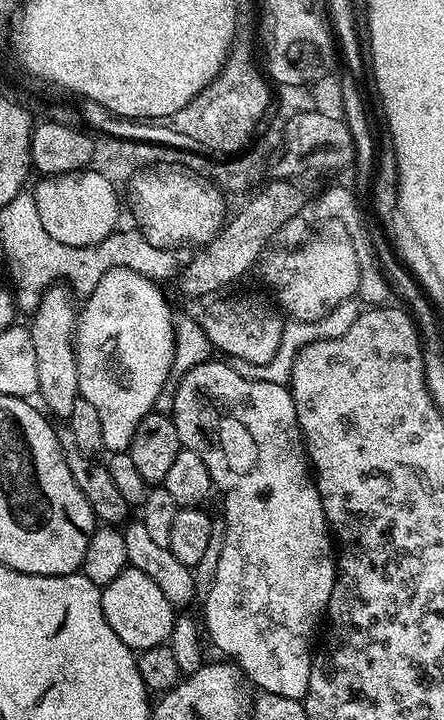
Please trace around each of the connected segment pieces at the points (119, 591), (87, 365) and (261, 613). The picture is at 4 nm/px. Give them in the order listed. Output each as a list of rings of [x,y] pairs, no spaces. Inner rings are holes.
[[[131,566],[125,568],[114,582],[103,585],[100,597],[102,598],[102,614],[106,614],[106,622],[110,622],[110,630],[122,638],[127,648],[137,653],[145,652],[165,643],[172,632],[174,609],[172,603],[158,590],[158,582],[153,582],[142,570]]]
[[[112,268],[87,293],[85,300],[88,301],[82,304],[78,312],[74,339],[77,386],[82,399],[90,402],[94,410],[98,410],[98,418],[102,421],[102,442],[109,453],[128,449],[134,438],[134,430],[138,430],[138,422],[142,422],[142,418],[146,418],[146,414],[155,409],[156,399],[174,362],[174,313],[159,286],[155,279],[132,269]]]
[[[216,358],[208,360],[205,364],[194,365],[190,371],[181,378],[180,384],[176,388],[176,396],[173,398],[173,408],[171,410],[171,417],[176,421],[176,429],[178,430],[178,438],[180,439],[181,445],[187,451],[198,454],[198,458],[202,458],[202,462],[206,462],[206,470],[210,470],[210,478],[212,479],[213,485],[224,495],[224,512],[222,512],[222,519],[225,522],[225,534],[224,540],[218,544],[218,552],[220,550],[220,557],[216,560],[216,573],[212,576],[212,589],[208,592],[208,597],[204,600],[204,624],[208,627],[208,634],[206,630],[206,636],[212,639],[212,644],[220,652],[225,652],[225,657],[231,658],[236,667],[240,669],[241,673],[245,677],[248,676],[257,684],[257,689],[260,692],[269,692],[270,694],[278,694],[282,698],[290,698],[291,700],[303,701],[306,690],[308,689],[308,683],[310,682],[310,670],[312,669],[312,658],[314,655],[314,640],[312,644],[312,631],[315,630],[316,624],[315,620],[325,615],[326,609],[328,607],[328,599],[330,594],[334,590],[334,582],[336,581],[336,556],[334,555],[334,540],[330,535],[329,528],[330,525],[324,518],[324,511],[322,510],[322,502],[320,501],[320,491],[316,489],[314,483],[313,473],[310,471],[310,461],[306,455],[306,449],[304,447],[304,437],[300,434],[300,423],[296,417],[296,407],[294,406],[294,398],[292,397],[291,391],[283,384],[274,384],[268,381],[262,380],[251,380],[247,375],[244,376],[240,372],[235,372],[228,364],[219,364]]]

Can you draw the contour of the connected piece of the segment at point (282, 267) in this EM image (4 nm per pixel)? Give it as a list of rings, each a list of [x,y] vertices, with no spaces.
[[[324,232],[320,240],[306,241],[301,252],[280,252],[270,256],[264,276],[276,295],[275,303],[285,313],[288,311],[293,321],[320,320],[328,312],[351,301],[351,296],[355,297],[360,291],[361,273],[355,246],[340,232]]]

